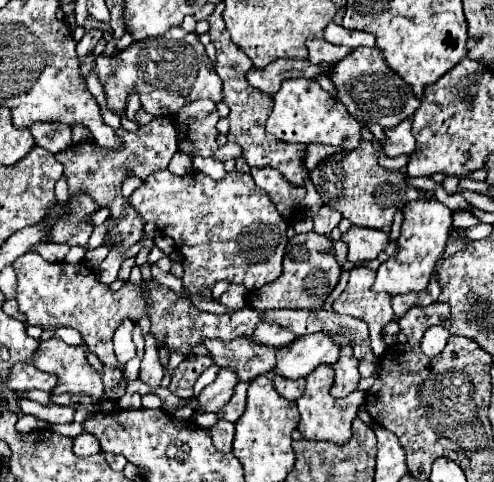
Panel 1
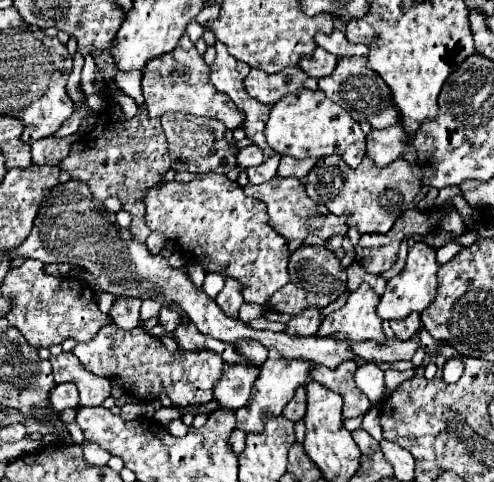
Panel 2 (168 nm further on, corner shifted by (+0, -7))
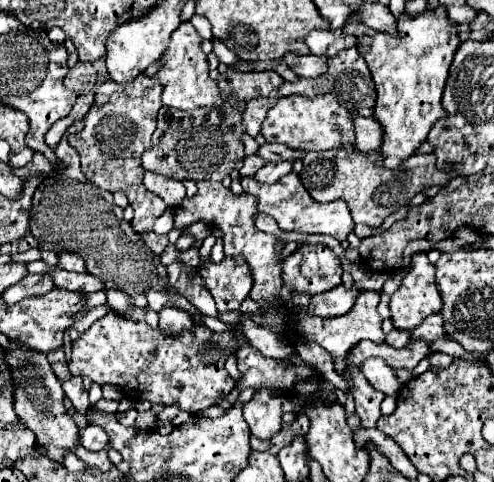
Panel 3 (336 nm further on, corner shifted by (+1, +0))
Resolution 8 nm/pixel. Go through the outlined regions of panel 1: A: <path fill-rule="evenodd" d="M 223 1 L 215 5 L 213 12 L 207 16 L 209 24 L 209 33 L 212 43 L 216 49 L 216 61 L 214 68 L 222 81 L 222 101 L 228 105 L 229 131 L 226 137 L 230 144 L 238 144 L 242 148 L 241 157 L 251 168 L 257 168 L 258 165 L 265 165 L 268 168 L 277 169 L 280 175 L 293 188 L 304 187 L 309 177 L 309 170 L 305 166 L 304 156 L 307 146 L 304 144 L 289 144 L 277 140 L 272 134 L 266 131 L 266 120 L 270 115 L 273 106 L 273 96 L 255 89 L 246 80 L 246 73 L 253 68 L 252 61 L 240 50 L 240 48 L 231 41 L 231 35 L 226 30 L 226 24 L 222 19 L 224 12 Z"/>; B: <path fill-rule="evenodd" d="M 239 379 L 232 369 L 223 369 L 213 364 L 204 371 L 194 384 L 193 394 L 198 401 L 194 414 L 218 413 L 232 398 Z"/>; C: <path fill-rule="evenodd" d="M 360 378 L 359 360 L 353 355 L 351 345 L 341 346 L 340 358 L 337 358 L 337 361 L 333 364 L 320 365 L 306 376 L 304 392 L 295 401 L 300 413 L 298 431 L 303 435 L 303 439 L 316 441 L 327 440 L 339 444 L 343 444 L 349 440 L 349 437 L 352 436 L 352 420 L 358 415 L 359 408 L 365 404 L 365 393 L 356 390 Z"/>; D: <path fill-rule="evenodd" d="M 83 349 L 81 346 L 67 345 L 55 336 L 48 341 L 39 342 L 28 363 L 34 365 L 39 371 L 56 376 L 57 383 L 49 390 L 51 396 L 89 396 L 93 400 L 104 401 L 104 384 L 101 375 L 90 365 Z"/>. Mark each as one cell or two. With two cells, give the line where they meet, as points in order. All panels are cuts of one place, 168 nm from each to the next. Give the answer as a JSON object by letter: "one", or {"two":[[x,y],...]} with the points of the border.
{"A":"one","B":{"two":[[221,368],[217,372],[215,379],[208,383],[198,393],[197,397]]},"C":{"two":[[332,364],[331,367],[334,375],[329,392],[337,398],[356,391]]},"D":"one"}

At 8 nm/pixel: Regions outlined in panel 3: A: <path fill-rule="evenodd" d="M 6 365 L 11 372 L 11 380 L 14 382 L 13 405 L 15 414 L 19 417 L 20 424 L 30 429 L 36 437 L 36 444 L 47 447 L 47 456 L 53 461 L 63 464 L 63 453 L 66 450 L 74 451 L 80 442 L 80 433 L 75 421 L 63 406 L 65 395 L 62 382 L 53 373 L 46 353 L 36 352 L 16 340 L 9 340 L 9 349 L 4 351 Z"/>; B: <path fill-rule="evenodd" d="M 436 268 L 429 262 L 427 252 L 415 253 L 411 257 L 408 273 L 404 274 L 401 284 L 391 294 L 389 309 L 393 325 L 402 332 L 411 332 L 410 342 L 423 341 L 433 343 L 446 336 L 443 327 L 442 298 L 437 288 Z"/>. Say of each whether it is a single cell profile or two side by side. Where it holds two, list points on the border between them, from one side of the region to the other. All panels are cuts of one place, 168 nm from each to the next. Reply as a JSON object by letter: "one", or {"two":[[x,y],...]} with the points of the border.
{"A":"one","B":{"two":[[440,313],[436,312],[428,315],[412,332]]}}

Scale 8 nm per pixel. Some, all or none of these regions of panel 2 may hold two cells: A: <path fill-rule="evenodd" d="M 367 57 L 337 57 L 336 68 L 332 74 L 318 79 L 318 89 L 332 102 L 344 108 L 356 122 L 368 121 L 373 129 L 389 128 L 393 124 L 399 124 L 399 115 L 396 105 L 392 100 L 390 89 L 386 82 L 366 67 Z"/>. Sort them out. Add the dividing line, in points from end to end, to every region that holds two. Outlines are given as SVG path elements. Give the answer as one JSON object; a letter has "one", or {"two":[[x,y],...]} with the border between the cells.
{"A":"one"}

